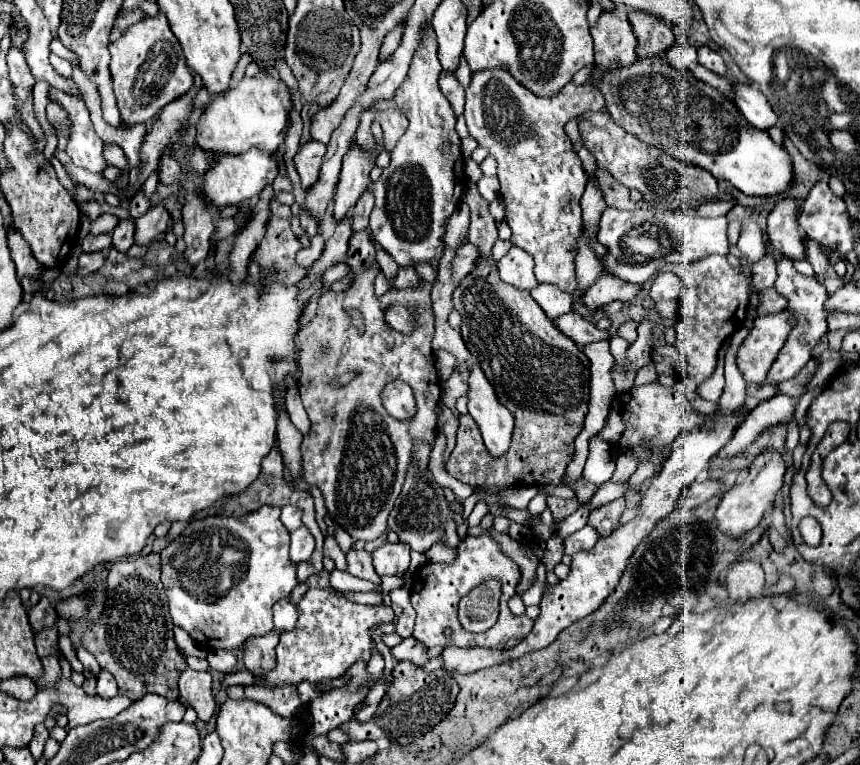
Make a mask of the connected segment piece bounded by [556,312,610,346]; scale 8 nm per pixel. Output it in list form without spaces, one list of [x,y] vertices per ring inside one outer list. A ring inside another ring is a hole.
[[[576,312],[562,314],[562,316],[556,320],[556,326],[558,326],[568,338],[572,338],[578,346],[586,346],[586,344],[598,342],[598,340],[610,340],[610,332],[608,332],[608,330],[598,330],[592,322],[588,322],[586,318],[578,316]]]

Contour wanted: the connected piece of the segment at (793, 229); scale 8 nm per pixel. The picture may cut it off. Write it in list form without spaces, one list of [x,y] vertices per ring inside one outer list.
[[[786,198],[780,200],[768,214],[768,242],[776,254],[784,254],[792,260],[806,258],[806,244],[802,232],[798,230],[798,208],[802,200]]]

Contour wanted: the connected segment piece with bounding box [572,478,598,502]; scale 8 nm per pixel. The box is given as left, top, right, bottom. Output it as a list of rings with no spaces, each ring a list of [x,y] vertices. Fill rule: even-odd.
[[[580,478],[580,482],[576,482],[576,484],[572,484],[572,488],[574,488],[576,494],[578,494],[578,502],[586,502],[586,500],[592,498],[592,494],[598,490],[594,484],[584,482],[584,478]]]

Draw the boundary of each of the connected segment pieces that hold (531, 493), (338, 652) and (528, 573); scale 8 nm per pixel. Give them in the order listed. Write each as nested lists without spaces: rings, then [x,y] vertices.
[[[522,486],[520,490],[506,490],[504,494],[500,494],[502,502],[508,502],[512,508],[526,508],[528,502],[542,490],[542,486]]]
[[[308,590],[298,604],[300,618],[292,632],[280,636],[276,646],[278,664],[272,672],[256,678],[256,684],[266,682],[276,684],[298,684],[302,680],[318,682],[324,678],[342,676],[352,662],[370,660],[370,626],[384,624],[394,620],[390,606],[362,606],[354,604],[342,596],[336,596],[332,590]]]
[[[494,534],[494,538],[500,542],[500,548],[504,554],[508,554],[518,566],[520,566],[520,572],[522,572],[522,580],[516,588],[516,594],[524,594],[532,584],[534,584],[534,578],[536,578],[536,568],[538,568],[538,556],[532,552],[532,548],[528,544],[520,544],[516,540],[512,540],[508,534]]]

